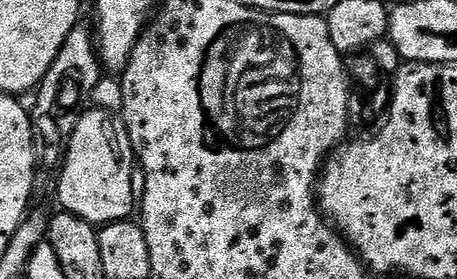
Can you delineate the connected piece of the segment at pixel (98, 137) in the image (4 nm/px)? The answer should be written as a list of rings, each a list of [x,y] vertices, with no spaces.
[[[104,108],[85,111],[76,123],[68,153],[64,155],[63,165],[58,172],[59,207],[94,226],[129,219],[134,212],[132,168],[134,172],[134,153],[123,119]]]

